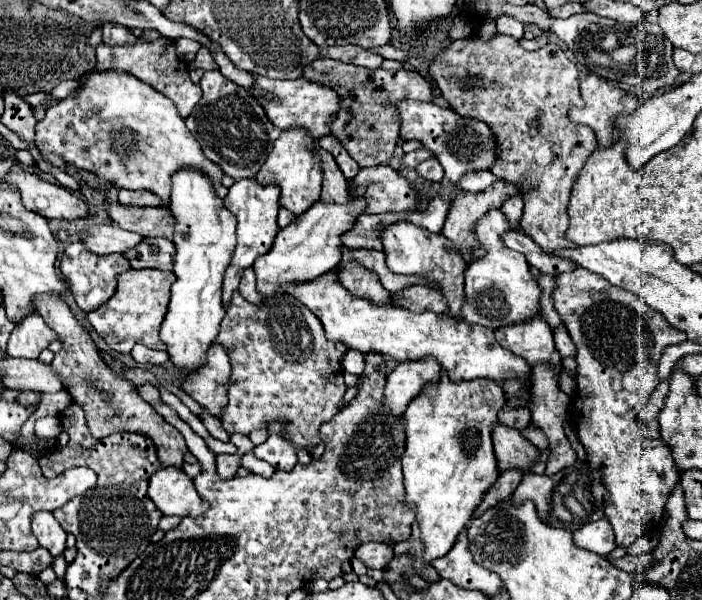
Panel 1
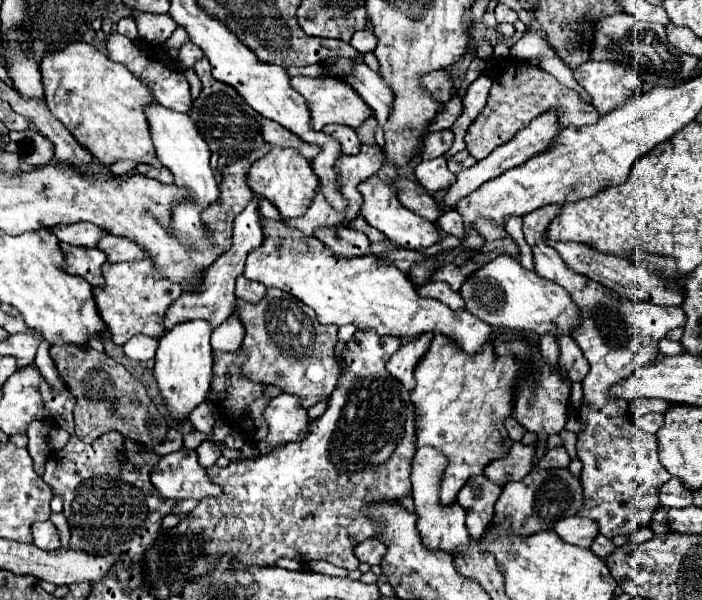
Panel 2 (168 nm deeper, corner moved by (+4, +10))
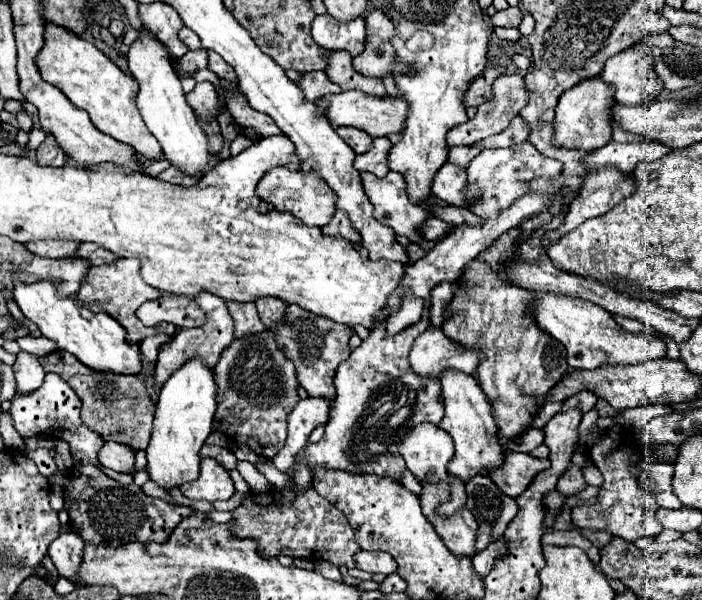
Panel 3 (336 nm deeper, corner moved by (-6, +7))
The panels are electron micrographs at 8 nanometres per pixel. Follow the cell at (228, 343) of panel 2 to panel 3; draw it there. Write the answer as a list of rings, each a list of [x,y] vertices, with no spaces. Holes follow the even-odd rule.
[[[227,300],[227,308],[235,320],[235,338],[243,338],[247,334],[255,334],[255,332],[263,332],[265,326],[259,320],[257,314],[257,306],[255,304],[245,304],[245,302],[229,302]]]

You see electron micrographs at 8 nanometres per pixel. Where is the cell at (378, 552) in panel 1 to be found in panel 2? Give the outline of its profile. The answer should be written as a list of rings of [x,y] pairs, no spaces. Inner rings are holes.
[[[373,537],[373,539],[367,539],[363,543],[359,543],[355,547],[355,555],[359,557],[359,561],[363,563],[369,563],[369,565],[379,565],[381,563],[381,557],[387,553],[385,545],[381,543],[381,539]]]

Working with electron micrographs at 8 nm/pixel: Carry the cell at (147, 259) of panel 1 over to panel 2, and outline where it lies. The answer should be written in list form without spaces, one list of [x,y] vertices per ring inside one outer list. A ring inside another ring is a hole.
[[[105,235],[99,243],[97,249],[107,253],[109,263],[119,263],[119,261],[141,261],[147,259],[149,255],[129,237],[111,237]]]

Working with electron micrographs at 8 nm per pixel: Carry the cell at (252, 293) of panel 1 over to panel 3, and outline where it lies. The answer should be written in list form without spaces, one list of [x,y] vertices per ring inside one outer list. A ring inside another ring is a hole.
[[[261,298],[255,302],[257,308],[259,308],[259,316],[263,320],[263,324],[267,328],[273,328],[275,324],[279,324],[285,316],[285,308],[287,304],[283,300],[277,300],[277,298]]]

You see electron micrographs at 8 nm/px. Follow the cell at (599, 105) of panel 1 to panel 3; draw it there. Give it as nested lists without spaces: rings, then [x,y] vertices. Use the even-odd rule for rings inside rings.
[[[635,44],[611,56],[601,78],[615,86],[615,102],[625,106],[649,104],[663,90],[663,82],[653,66],[651,50],[645,44]]]

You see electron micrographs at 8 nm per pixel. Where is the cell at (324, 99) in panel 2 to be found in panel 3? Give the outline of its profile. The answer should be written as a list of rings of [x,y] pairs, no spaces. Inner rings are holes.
[[[349,90],[341,94],[331,94],[327,96],[329,108],[327,108],[327,118],[333,128],[339,126],[353,126],[359,130],[365,130],[369,136],[389,136],[389,134],[399,134],[403,132],[403,116],[407,116],[407,104],[399,100],[399,96],[371,96],[363,94],[359,90]]]

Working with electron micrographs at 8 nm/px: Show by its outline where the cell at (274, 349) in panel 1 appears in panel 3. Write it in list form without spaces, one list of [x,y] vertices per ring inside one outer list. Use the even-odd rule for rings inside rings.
[[[297,304],[287,306],[287,316],[279,326],[275,326],[275,340],[279,348],[287,354],[287,358],[295,364],[299,384],[309,392],[309,396],[321,396],[327,400],[335,398],[333,378],[335,378],[337,366],[343,360],[347,360],[351,354],[349,338],[351,338],[349,326],[341,326],[321,316],[315,316],[313,312],[307,312]]]

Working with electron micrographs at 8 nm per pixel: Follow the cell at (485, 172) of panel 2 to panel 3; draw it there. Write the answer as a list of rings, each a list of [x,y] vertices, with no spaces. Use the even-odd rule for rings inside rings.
[[[595,76],[595,80],[585,80],[583,84],[565,90],[555,108],[555,144],[561,148],[577,148],[583,152],[607,144],[607,140],[611,140],[611,106],[611,84],[603,84],[601,76]]]

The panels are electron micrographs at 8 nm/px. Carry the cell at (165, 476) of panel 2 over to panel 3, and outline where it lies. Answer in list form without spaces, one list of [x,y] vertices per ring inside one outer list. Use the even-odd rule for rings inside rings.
[[[203,458],[201,460],[201,474],[195,482],[183,484],[179,488],[183,496],[193,500],[229,500],[233,496],[233,480],[229,470],[225,470],[217,460]]]

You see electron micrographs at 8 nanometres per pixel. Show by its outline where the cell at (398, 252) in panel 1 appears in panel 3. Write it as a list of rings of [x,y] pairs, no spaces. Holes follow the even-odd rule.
[[[363,172],[361,174],[361,180],[363,180],[363,190],[369,198],[369,202],[373,204],[373,216],[381,222],[381,224],[387,224],[395,230],[395,234],[403,234],[407,236],[411,242],[419,244],[423,242],[421,234],[419,234],[419,226],[431,216],[427,210],[423,210],[421,206],[415,206],[409,196],[407,196],[407,188],[405,188],[405,180],[399,172],[389,172],[385,178],[375,178],[373,174],[367,174]]]

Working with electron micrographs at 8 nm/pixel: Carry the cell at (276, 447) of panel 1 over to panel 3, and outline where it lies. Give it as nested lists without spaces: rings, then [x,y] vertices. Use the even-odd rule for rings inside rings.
[[[305,398],[305,400],[297,402],[295,410],[287,418],[287,422],[289,422],[287,442],[273,458],[273,464],[275,464],[275,468],[279,468],[279,472],[293,470],[295,456],[297,456],[297,452],[301,452],[305,448],[309,434],[317,426],[327,424],[329,414],[331,414],[331,404],[333,404],[333,400],[323,400],[323,398]]]

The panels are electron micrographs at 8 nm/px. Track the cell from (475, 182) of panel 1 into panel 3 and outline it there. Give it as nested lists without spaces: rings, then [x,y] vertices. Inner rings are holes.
[[[459,146],[459,148],[451,148],[451,150],[449,150],[449,162],[467,168],[469,162],[471,162],[479,152],[481,152],[481,150],[475,148],[475,146]]]

